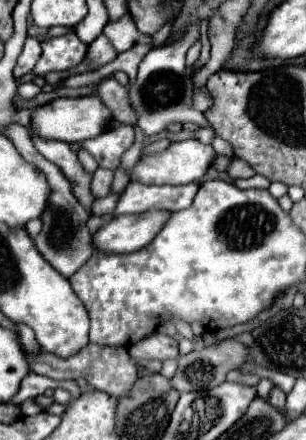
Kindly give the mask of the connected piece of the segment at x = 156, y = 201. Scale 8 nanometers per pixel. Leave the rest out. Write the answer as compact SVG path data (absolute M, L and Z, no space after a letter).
M130 182L126 190L120 194L112 216L138 214L146 210L178 212L192 204L196 192L198 192L198 184L194 182L186 186L156 186L156 184Z

